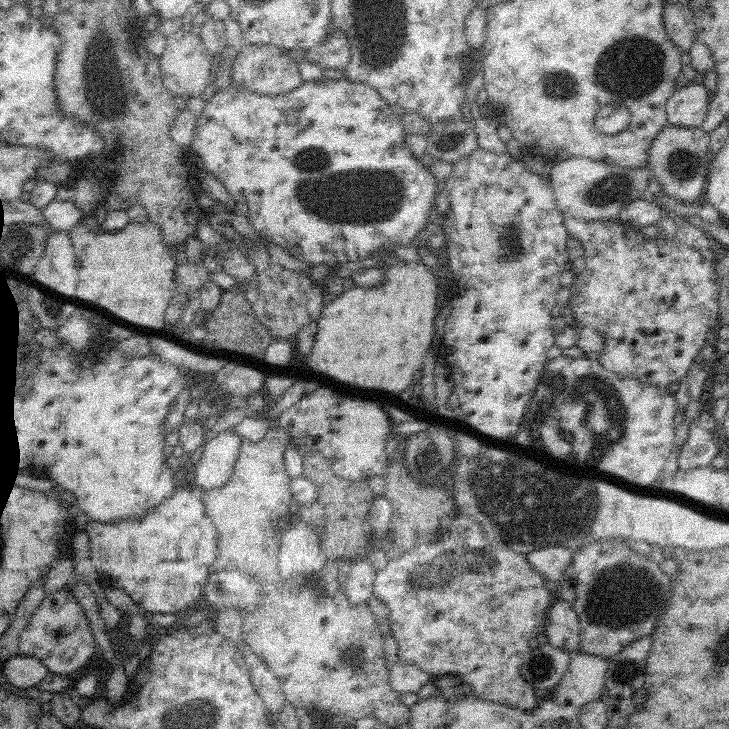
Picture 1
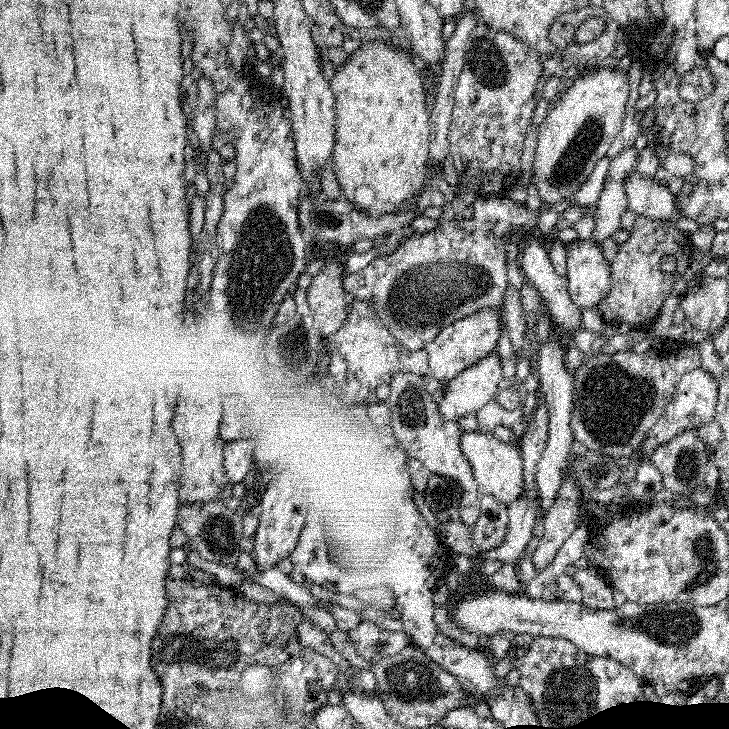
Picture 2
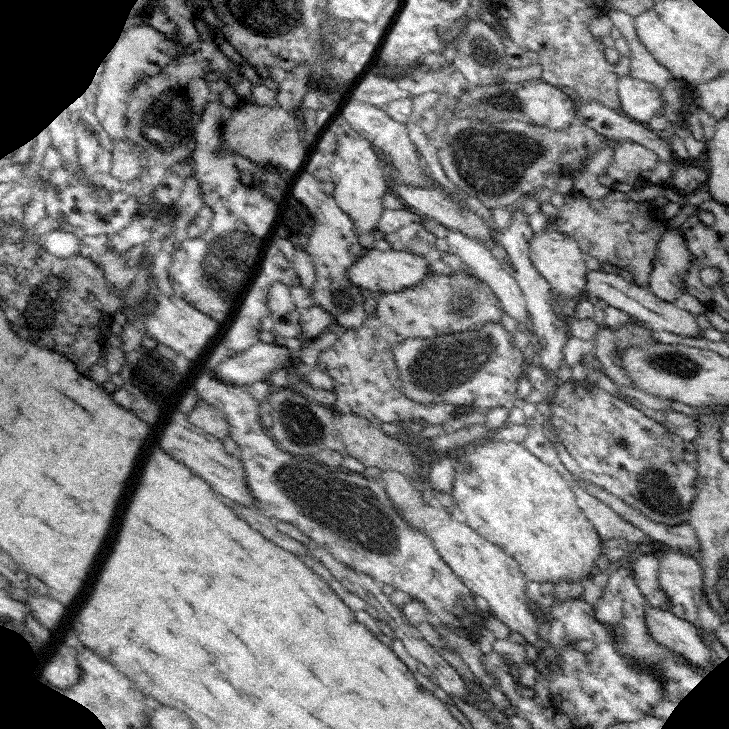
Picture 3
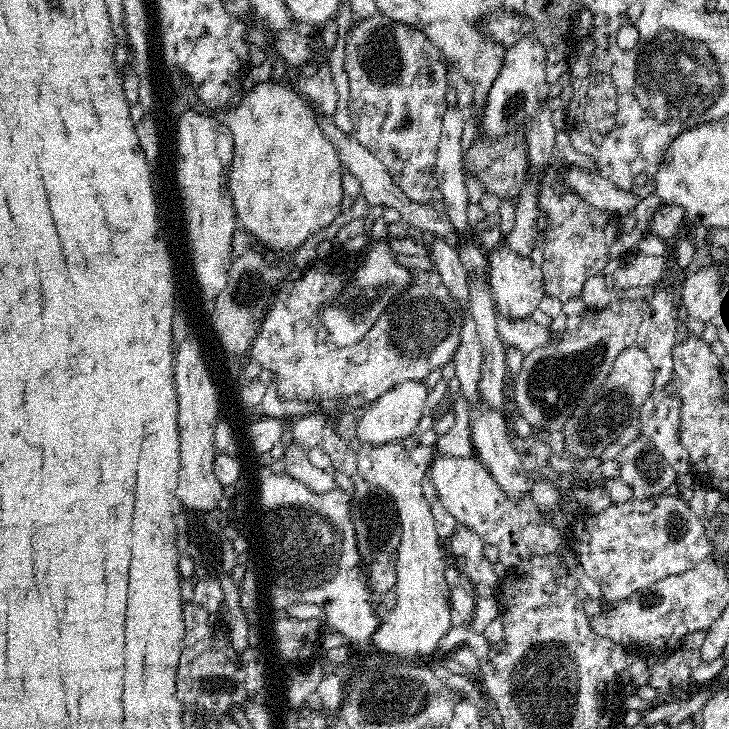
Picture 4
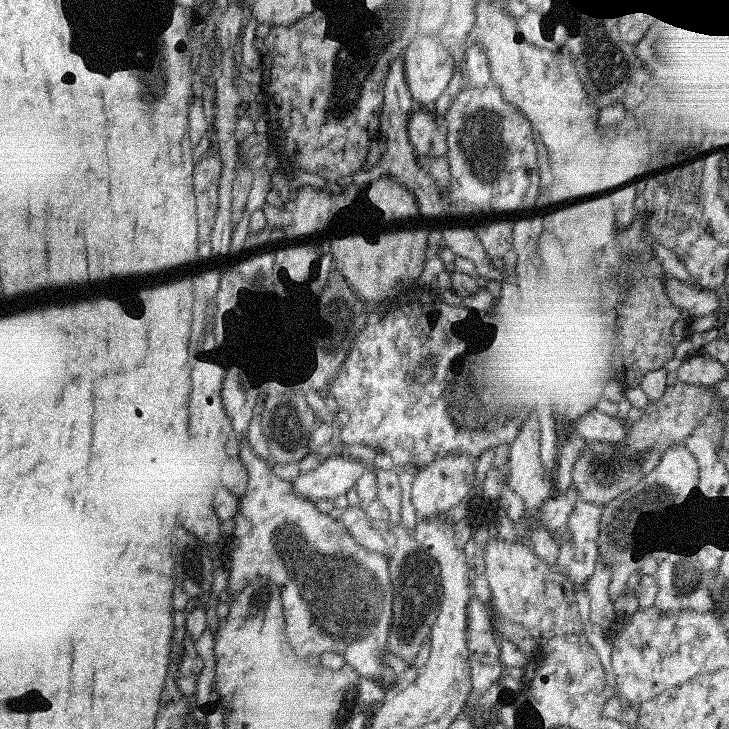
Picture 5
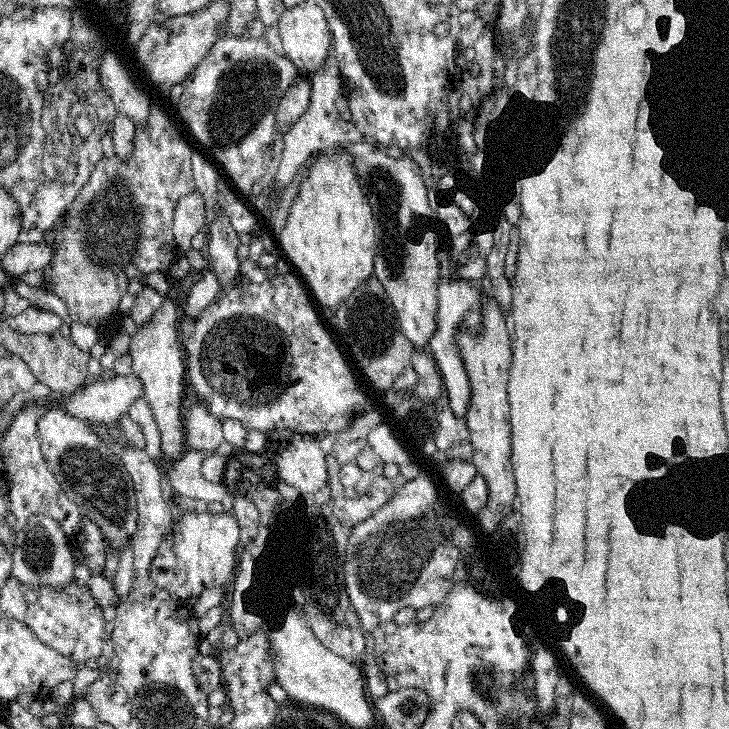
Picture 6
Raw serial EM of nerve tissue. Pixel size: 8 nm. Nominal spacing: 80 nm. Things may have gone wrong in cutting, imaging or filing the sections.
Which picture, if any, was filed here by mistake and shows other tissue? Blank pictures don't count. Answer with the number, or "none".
1

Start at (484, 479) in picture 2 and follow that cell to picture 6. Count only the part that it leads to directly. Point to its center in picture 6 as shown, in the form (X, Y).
(196, 552)

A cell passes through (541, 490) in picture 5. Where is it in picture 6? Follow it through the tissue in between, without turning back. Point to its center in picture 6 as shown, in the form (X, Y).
(202, 432)

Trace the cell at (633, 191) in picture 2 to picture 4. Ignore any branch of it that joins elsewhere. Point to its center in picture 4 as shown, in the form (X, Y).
(594, 188)

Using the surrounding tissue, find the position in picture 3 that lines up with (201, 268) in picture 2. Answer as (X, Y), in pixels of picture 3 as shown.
(303, 552)

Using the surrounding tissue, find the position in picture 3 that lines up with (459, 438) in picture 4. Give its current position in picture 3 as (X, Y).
(394, 204)

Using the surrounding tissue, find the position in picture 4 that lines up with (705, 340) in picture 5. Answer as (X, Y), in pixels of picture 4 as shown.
(638, 237)

